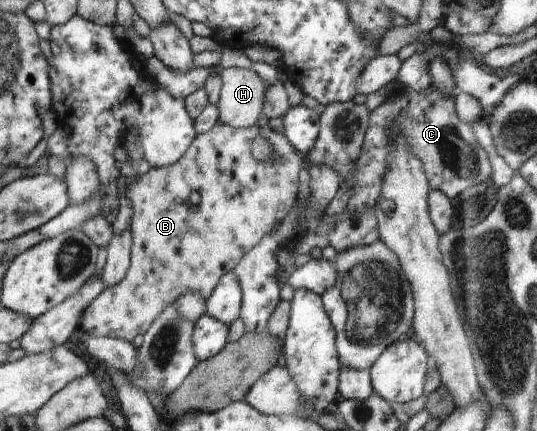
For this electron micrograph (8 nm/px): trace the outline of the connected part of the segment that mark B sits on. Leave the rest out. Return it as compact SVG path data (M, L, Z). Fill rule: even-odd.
M267 115L261 116L259 121L248 128L234 128L229 124L218 121L208 132L196 134L196 139L189 146L187 153L169 167L152 167L145 175L137 175L139 179L132 185L127 187L126 196L132 201L133 215L130 225L132 231L132 246L130 249L130 266L128 267L126 276L114 286L107 286L99 297L92 299L91 303L84 309L82 313L82 321L79 325L79 333L85 337L91 338L117 338L128 342L133 341L137 335L145 335L152 323L160 317L161 313L167 309L168 305L177 302L179 298L185 294L197 294L204 300L212 295L212 291L219 285L219 281L225 274L236 269L239 260L251 251L259 241L269 235L278 221L289 213L292 205L297 202L297 191L299 191L299 171L303 167L307 167L309 161L307 155L298 152L296 148L289 143L287 136L281 131L277 131L277 127L273 127L273 118ZM256 137L264 137L271 144L271 157L266 161L259 161L251 151L251 144Z

